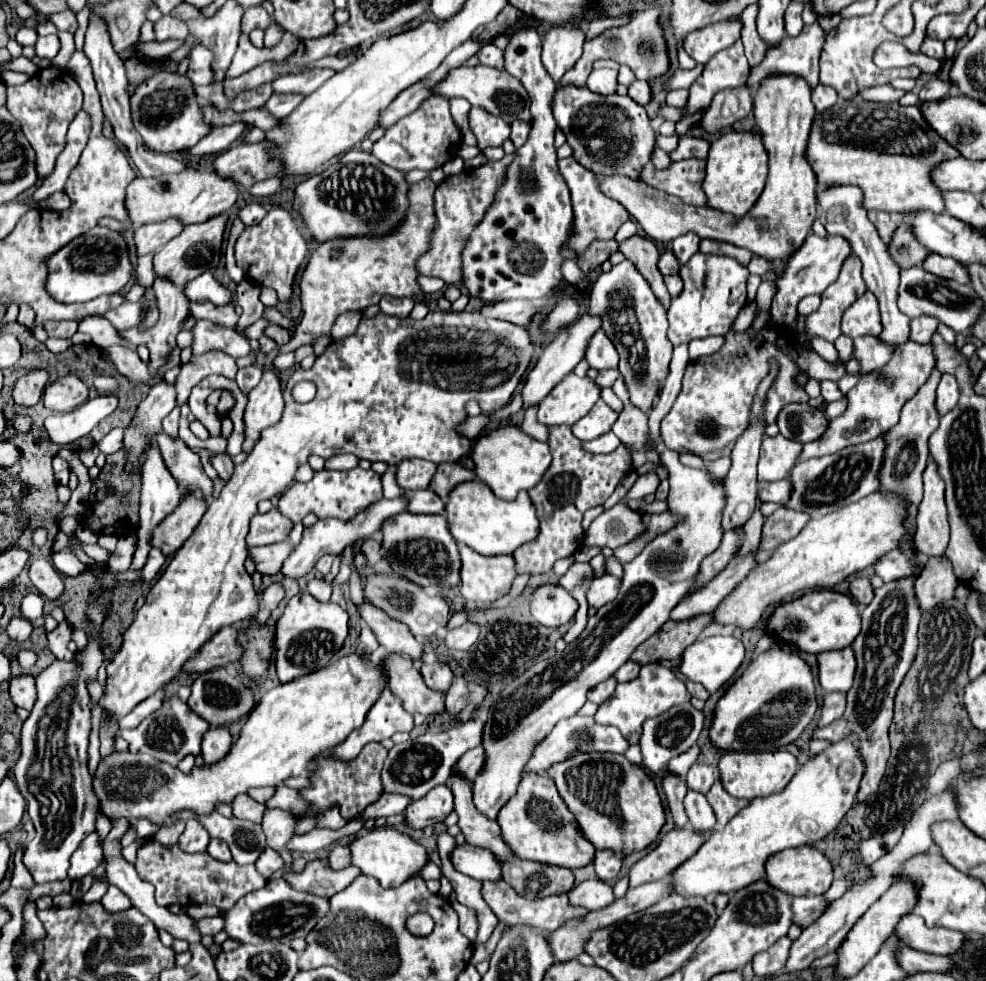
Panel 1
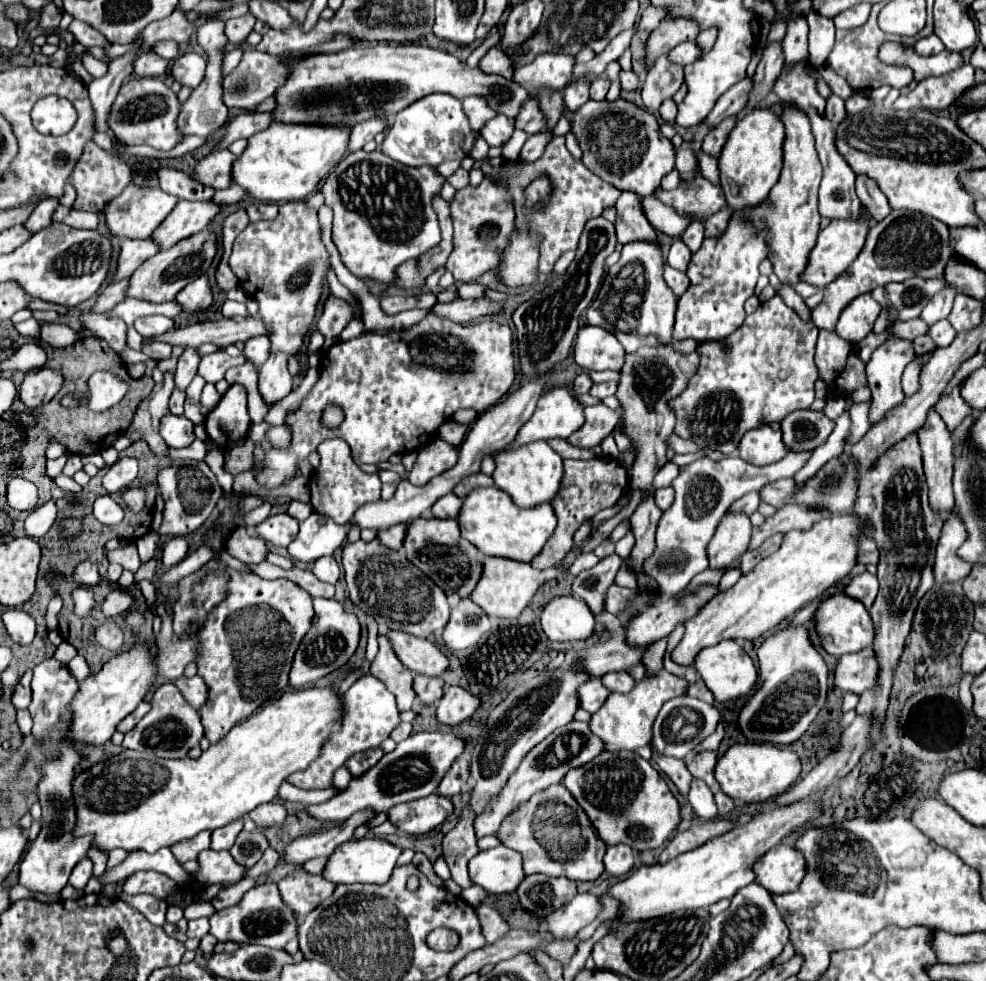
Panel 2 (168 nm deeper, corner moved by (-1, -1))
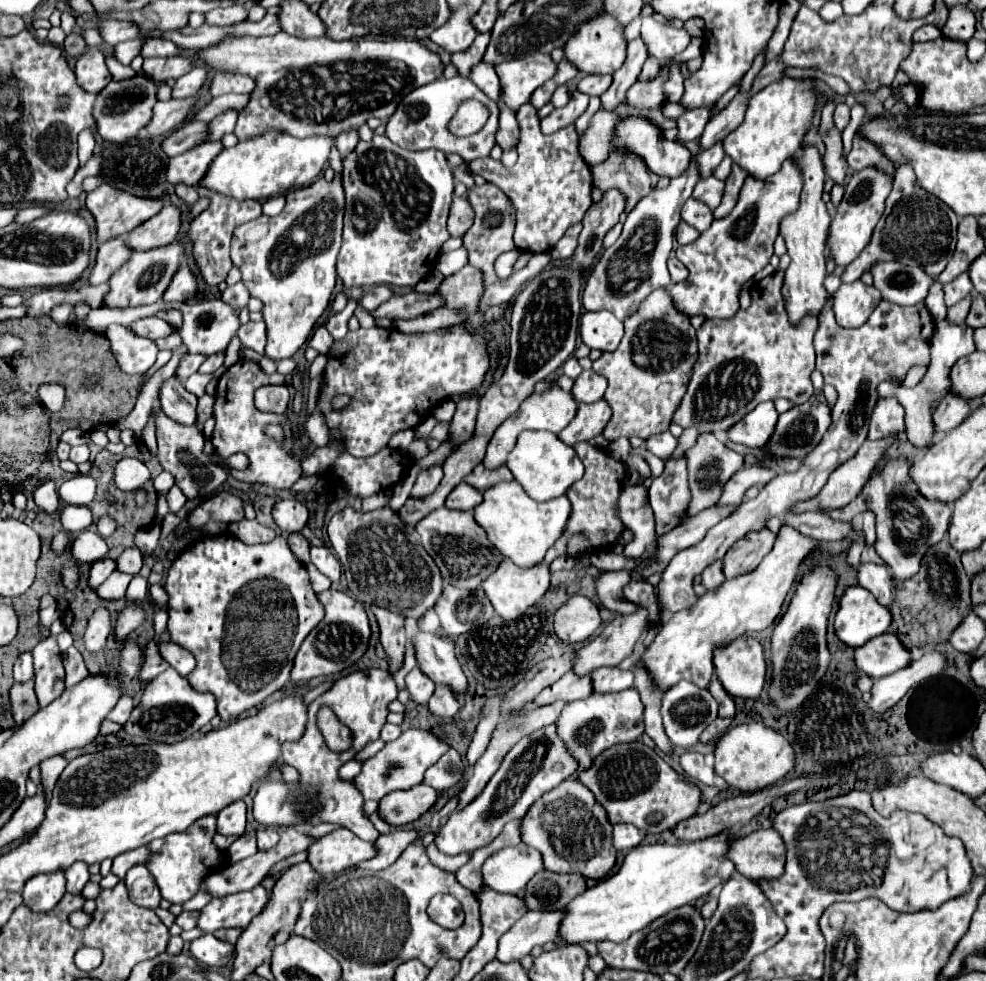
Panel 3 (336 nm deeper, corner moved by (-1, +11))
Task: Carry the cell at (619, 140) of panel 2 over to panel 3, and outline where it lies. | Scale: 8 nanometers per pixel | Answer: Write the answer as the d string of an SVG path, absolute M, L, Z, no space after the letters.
M636 115L620 119L620 125L616 127L616 137L612 139L612 147L618 149L620 153L632 153L640 157L646 163L648 171L660 177L670 177L670 179L678 177L688 167L688 161L692 157L692 153L686 147L682 147L682 143L668 141L652 121L644 117L636 117Z

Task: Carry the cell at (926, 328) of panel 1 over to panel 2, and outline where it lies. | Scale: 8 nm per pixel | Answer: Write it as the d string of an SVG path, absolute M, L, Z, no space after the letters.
M944 285L942 291L938 291L930 301L928 305L924 307L924 313L922 313L922 319L932 325L940 319L946 319L950 309L952 309L952 301L956 297L956 289L952 285Z

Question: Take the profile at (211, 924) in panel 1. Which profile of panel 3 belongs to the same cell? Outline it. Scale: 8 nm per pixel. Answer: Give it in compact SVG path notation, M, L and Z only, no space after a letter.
M182 911L178 917L176 917L176 923L182 927L182 929L194 929L196 927L196 921L200 917L200 911Z

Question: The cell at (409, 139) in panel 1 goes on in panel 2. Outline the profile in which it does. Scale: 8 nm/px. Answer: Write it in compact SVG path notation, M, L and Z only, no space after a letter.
M436 93L414 101L412 105L408 105L406 109L394 115L392 125L386 131L386 139L382 143L382 153L410 167L420 167L420 165L436 167L450 159L462 161L464 157L470 157L470 151L478 135L480 133L470 127L462 101L452 95Z

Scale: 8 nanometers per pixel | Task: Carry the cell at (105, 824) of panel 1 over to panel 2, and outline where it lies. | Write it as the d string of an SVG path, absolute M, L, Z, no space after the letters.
M90 848L87 855L93 862L93 876L100 877L106 870L108 854L98 851L97 849Z

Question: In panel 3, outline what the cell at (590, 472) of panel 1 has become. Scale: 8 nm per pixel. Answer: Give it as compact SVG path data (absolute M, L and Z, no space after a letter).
M590 443L574 445L574 451L582 457L582 463L584 463L586 471L584 471L584 477L580 481L576 481L576 485L572 485L572 489L568 489L568 493L566 493L566 497L572 503L572 517L568 519L568 525L566 525L562 537L556 541L556 545L552 545L552 549L548 549L548 553L544 557L544 563L552 563L556 557L564 555L568 537L572 537L580 531L586 533L586 537L590 539L594 549L604 549L606 545L610 549L614 545L614 541L620 537L620 533L624 531L622 521L616 517L614 505L616 505L618 495L620 495L624 477L626 477L626 465L622 461L614 459L608 451L604 453L602 449L592 447Z

